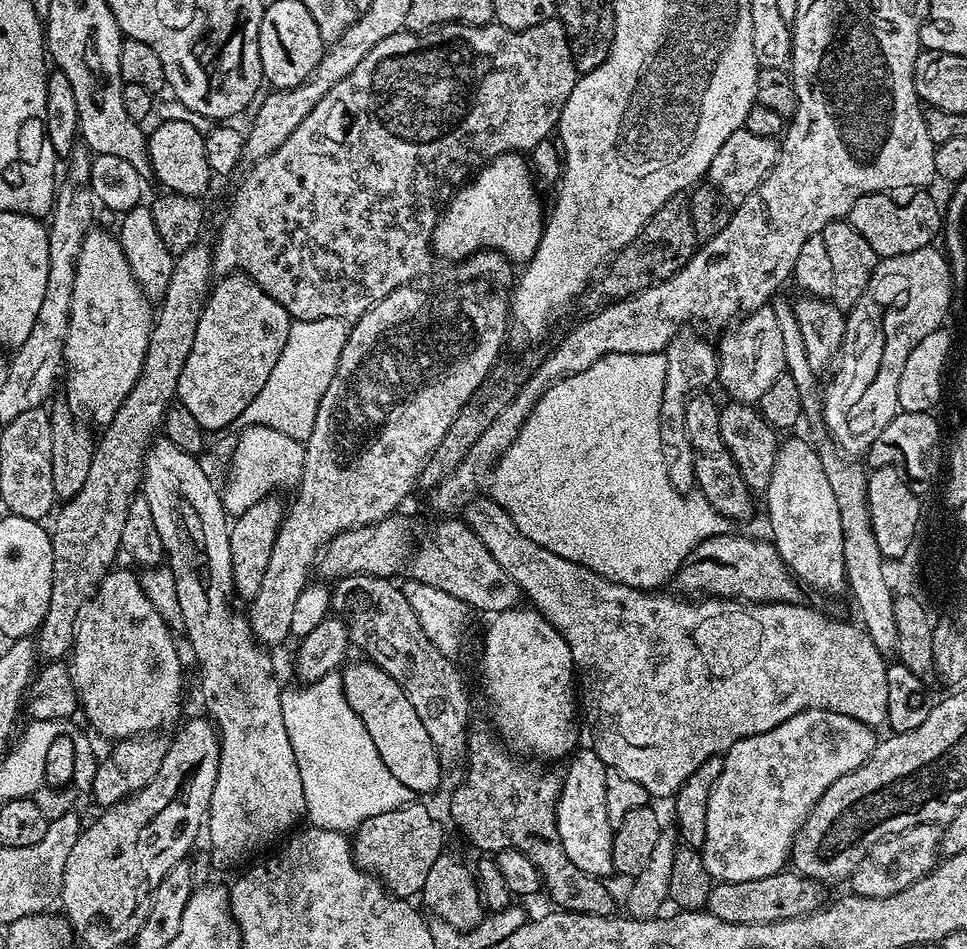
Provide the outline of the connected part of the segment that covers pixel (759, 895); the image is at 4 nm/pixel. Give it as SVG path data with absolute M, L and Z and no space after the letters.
M781 870L772 876L754 878L750 882L716 882L708 895L706 910L714 918L722 918L725 926L773 924L817 911L825 903L824 888L823 883L807 879L792 870Z

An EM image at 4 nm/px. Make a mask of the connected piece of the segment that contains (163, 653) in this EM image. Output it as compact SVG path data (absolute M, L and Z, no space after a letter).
M109 571L108 575L101 580L96 588L96 593L84 603L84 609L80 611L80 616L76 620L76 637L72 642L70 651L70 663L68 664L69 678L71 685L76 689L79 696L79 707L82 712L88 715L88 720L104 736L113 736L113 741L124 740L128 737L139 736L141 734L152 734L160 730L164 723L175 714L180 708L180 656L176 653L176 644L172 641L170 625L154 610L150 598L142 590L139 579L128 572Z

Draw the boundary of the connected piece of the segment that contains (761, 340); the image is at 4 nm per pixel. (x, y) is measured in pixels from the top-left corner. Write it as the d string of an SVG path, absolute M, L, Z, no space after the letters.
M770 304L745 315L741 322L735 323L722 334L725 335L721 344L718 344L720 362L717 381L732 396L730 398L733 401L753 405L759 403L776 378L785 373L784 343Z

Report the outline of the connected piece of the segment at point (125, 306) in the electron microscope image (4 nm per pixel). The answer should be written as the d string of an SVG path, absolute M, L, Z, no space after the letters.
M89 230L80 242L80 253L76 259L74 274L74 298L70 302L70 322L64 338L63 363L68 364L67 403L77 413L92 412L100 426L108 424L122 406L126 394L140 377L144 365L144 355L150 342L153 305L144 296L140 283L134 278L130 266L120 249L120 241L108 232Z

